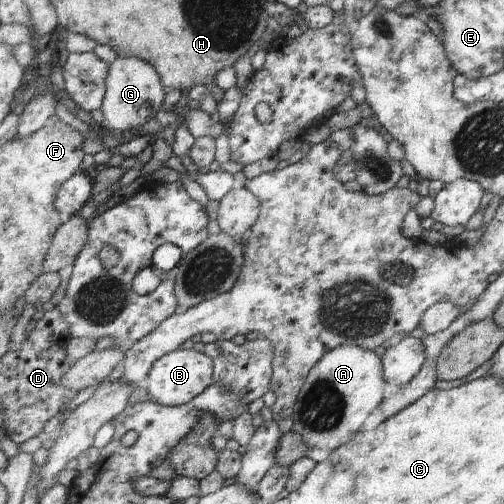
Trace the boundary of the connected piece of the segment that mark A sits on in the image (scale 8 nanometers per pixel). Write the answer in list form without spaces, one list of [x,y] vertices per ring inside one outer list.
[[[347,344],[331,350],[311,370],[293,414],[293,432],[301,434],[309,448],[329,453],[341,448],[343,438],[361,431],[369,416],[385,399],[384,363],[375,352],[355,344]]]

